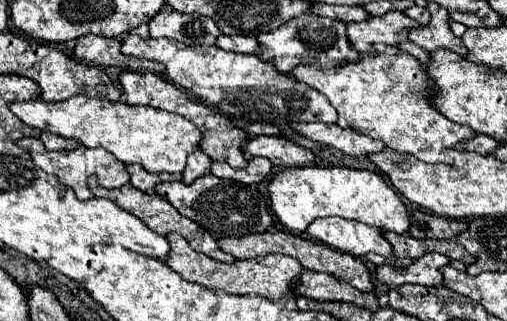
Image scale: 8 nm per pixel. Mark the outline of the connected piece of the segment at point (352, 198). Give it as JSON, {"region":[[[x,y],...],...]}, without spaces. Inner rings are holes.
{"region":[[[348,167],[284,169],[276,173],[274,179],[268,183],[268,197],[272,213],[278,217],[278,221],[296,233],[306,231],[306,227],[314,219],[328,215],[338,215],[394,233],[406,233],[410,227],[408,207],[394,193],[394,189],[386,185],[386,181],[374,171],[358,171]]]}

